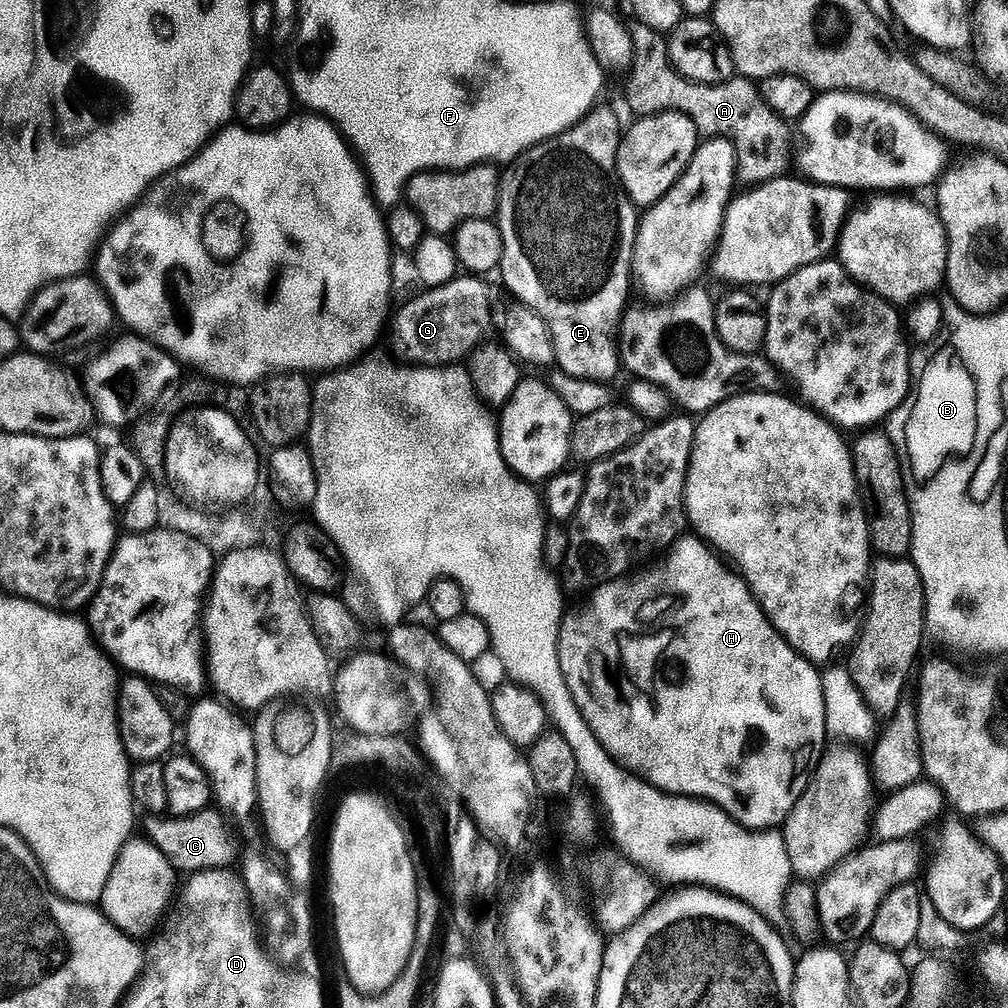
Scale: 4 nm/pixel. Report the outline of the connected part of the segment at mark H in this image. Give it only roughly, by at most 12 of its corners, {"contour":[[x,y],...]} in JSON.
{"contour":[[685,534],[560,624],[582,718],[779,829],[825,681]]}

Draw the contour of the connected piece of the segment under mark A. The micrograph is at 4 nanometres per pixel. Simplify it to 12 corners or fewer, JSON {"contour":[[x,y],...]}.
{"contour":[[633,35],[634,103],[681,112],[701,137],[740,148],[776,128],[753,81],[696,84],[665,37]]}

